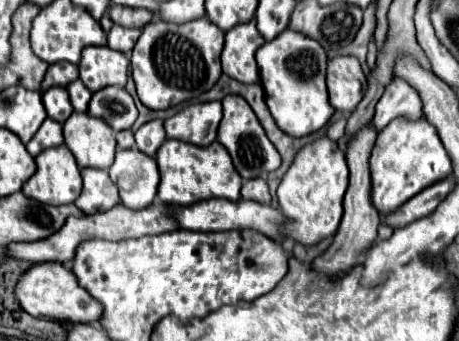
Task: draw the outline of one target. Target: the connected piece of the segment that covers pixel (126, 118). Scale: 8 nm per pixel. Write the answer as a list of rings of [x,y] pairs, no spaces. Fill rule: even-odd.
[[[104,87],[90,99],[88,113],[104,119],[114,131],[130,129],[138,117],[134,99],[124,87]]]

